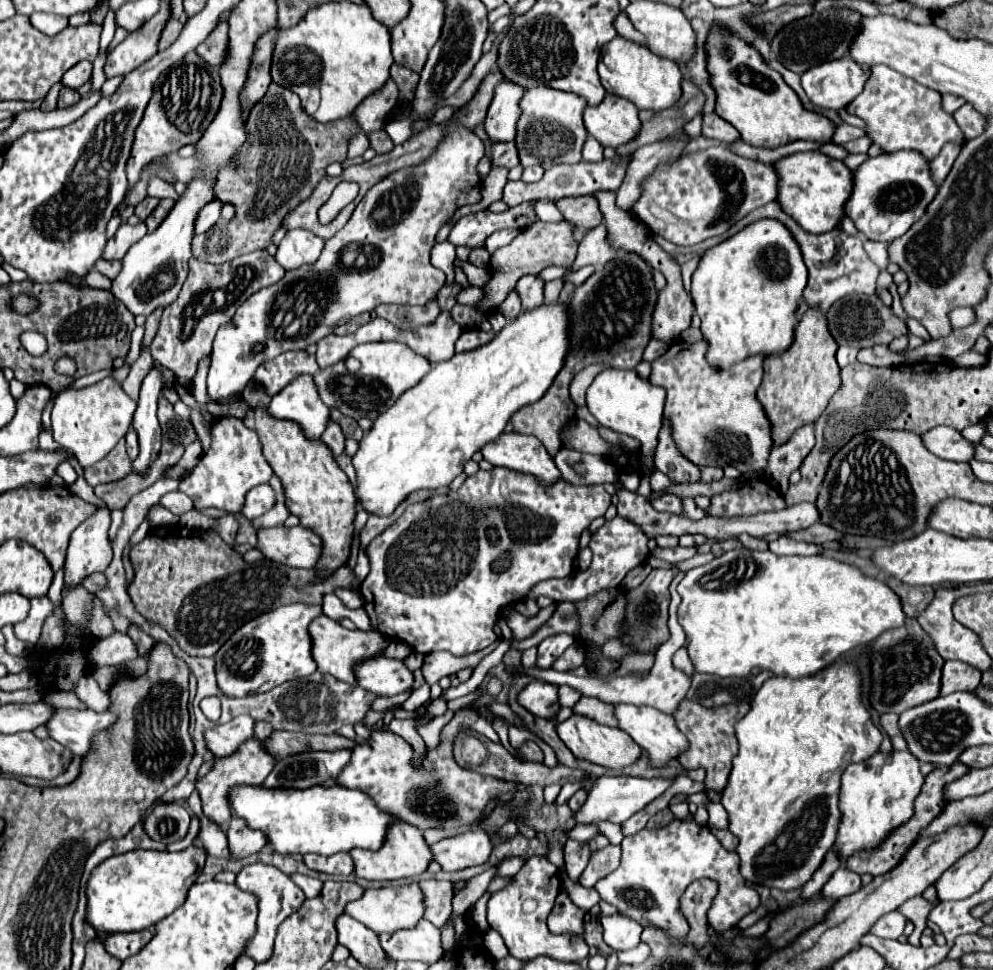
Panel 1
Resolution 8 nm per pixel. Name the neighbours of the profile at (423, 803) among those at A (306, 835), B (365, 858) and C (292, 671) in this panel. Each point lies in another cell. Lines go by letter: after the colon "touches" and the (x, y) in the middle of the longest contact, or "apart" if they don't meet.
A: touches (370, 798)
B: touches (410, 824)
C: apart

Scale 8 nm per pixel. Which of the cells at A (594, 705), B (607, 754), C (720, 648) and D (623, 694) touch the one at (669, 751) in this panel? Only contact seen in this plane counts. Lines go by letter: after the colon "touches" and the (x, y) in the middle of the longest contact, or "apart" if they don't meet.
A: touches (614, 716)
B: touches (630, 736)
C: apart
D: touches (644, 705)

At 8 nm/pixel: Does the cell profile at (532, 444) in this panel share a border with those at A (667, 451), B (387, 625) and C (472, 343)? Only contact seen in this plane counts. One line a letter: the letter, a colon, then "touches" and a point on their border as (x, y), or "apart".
A: apart
B: touches (528, 474)
C: apart

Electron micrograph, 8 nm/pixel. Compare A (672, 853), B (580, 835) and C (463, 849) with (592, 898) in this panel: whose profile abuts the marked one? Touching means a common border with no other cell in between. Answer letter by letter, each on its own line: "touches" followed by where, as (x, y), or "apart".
A: touches (598, 893)
B: apart
C: apart

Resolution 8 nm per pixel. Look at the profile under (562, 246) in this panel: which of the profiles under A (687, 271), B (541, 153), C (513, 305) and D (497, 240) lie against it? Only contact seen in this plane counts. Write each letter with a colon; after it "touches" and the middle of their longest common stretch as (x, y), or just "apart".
A: apart
B: apart
C: touches (503, 300)
D: touches (507, 244)

